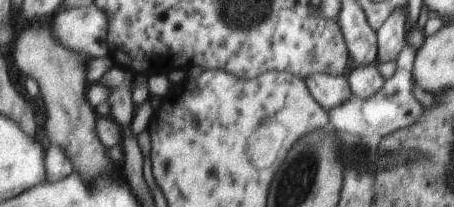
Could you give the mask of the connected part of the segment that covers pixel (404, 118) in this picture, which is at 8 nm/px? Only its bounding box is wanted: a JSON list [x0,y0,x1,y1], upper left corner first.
[329,42,425,150]

